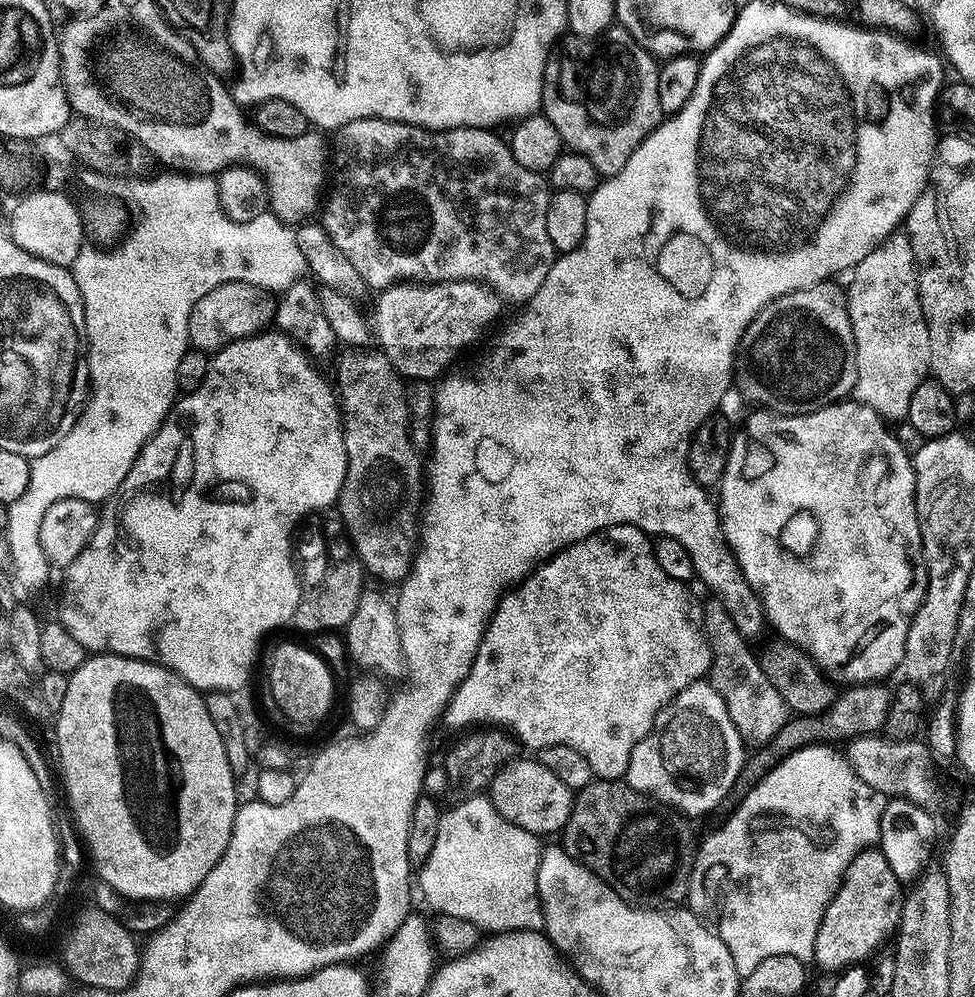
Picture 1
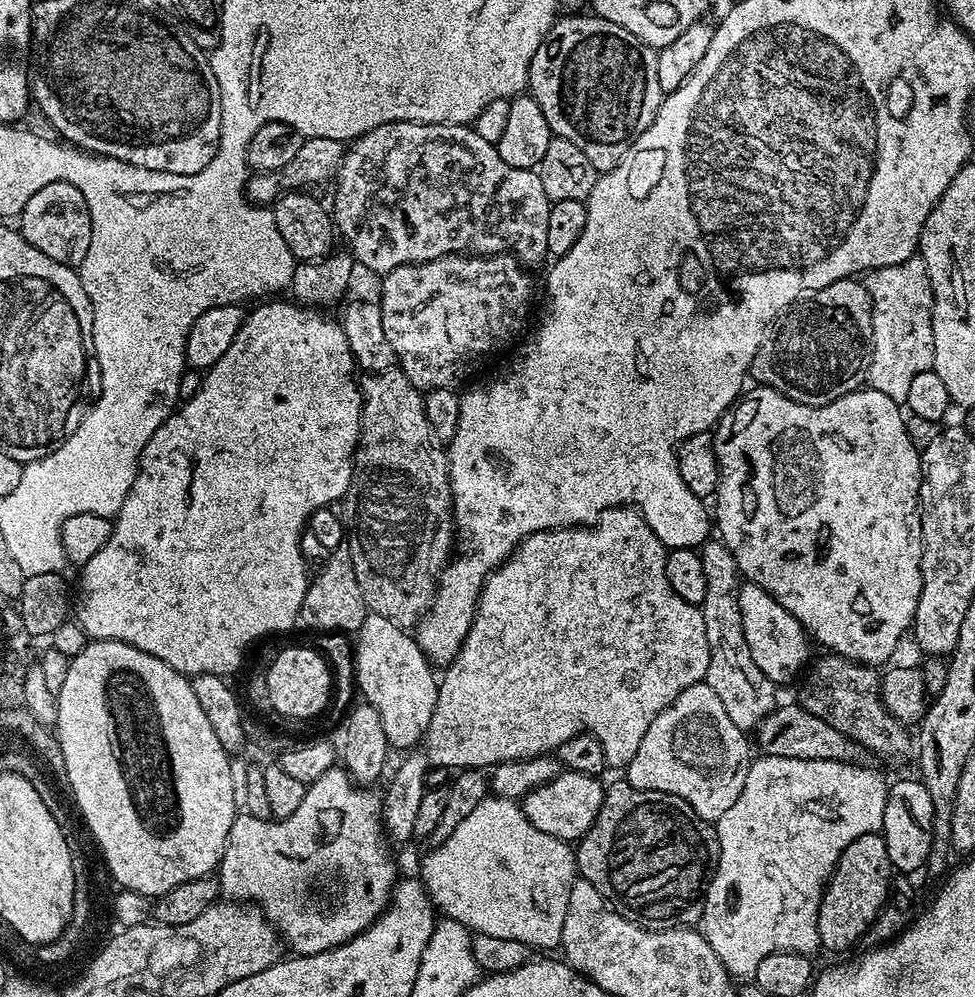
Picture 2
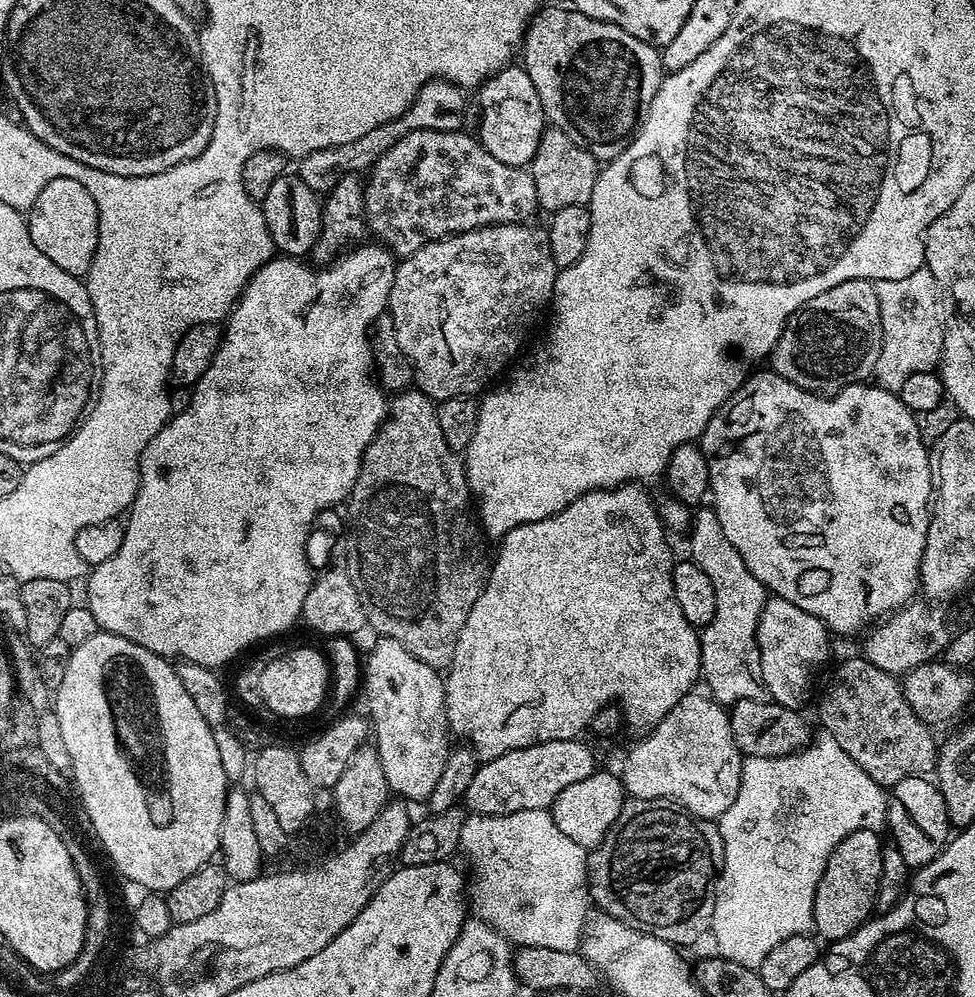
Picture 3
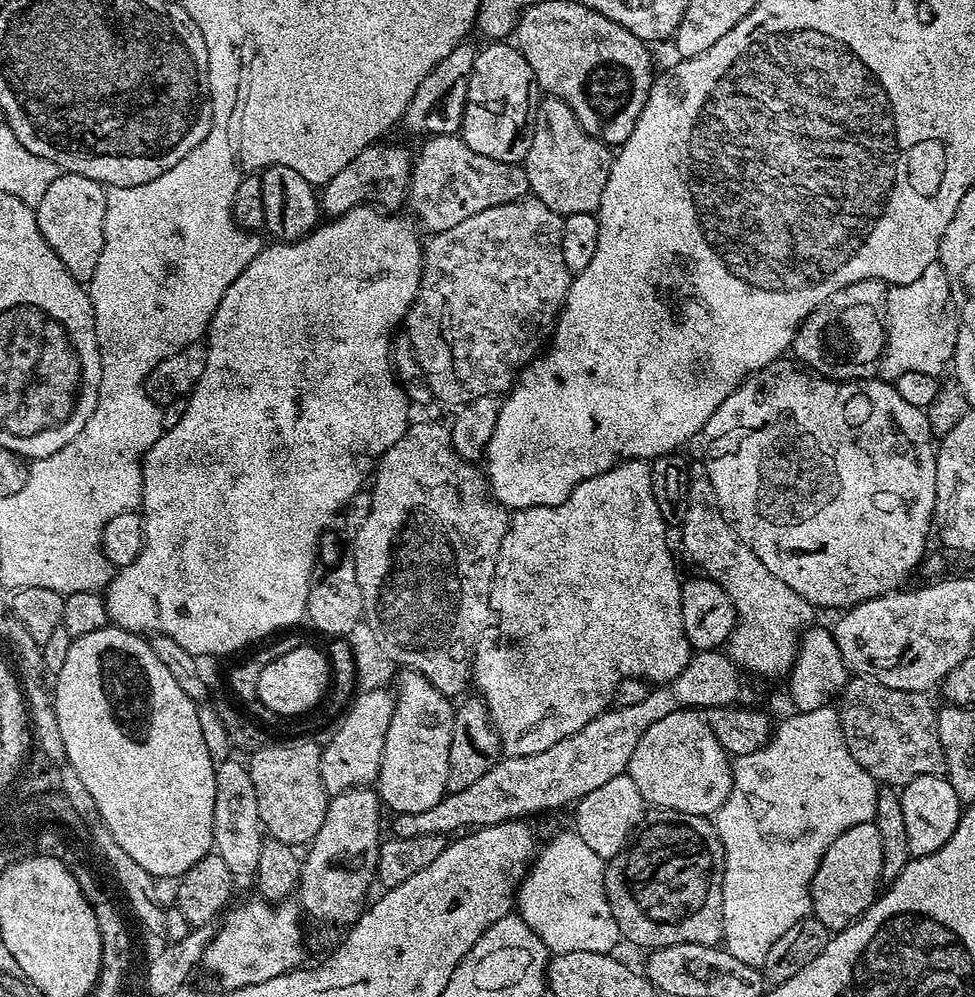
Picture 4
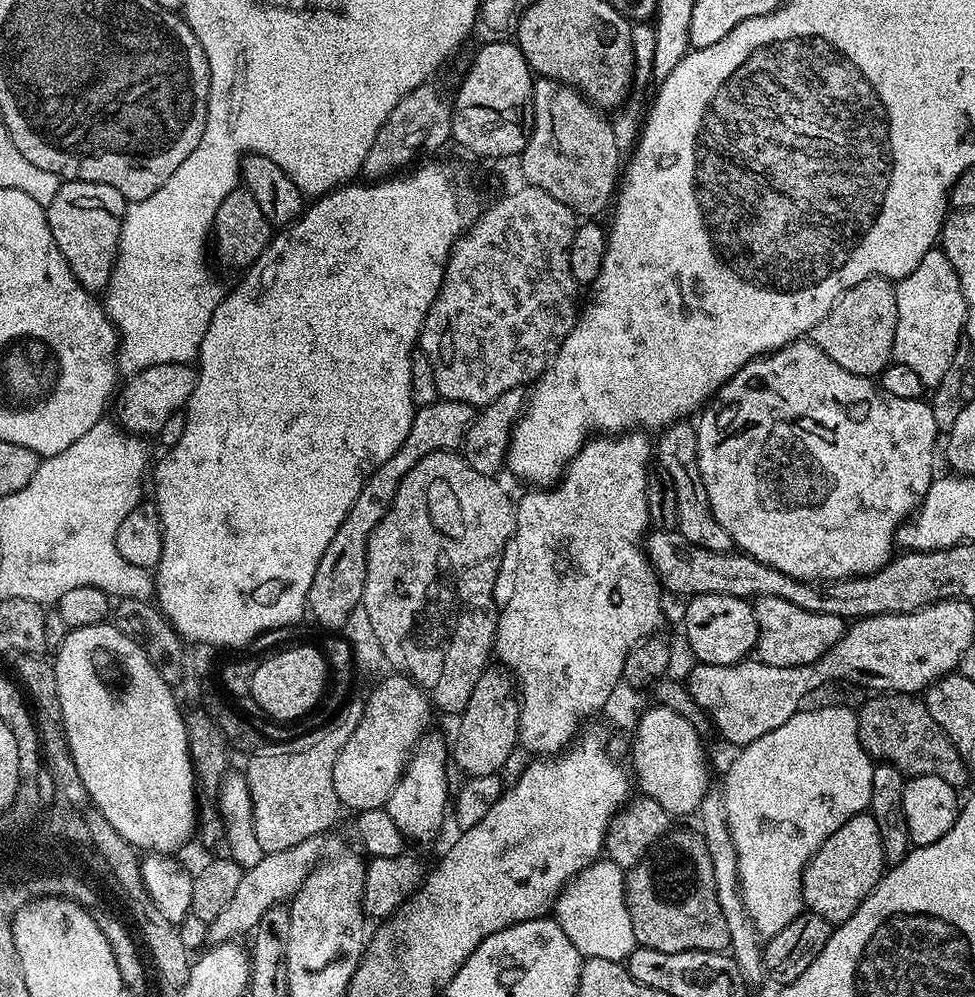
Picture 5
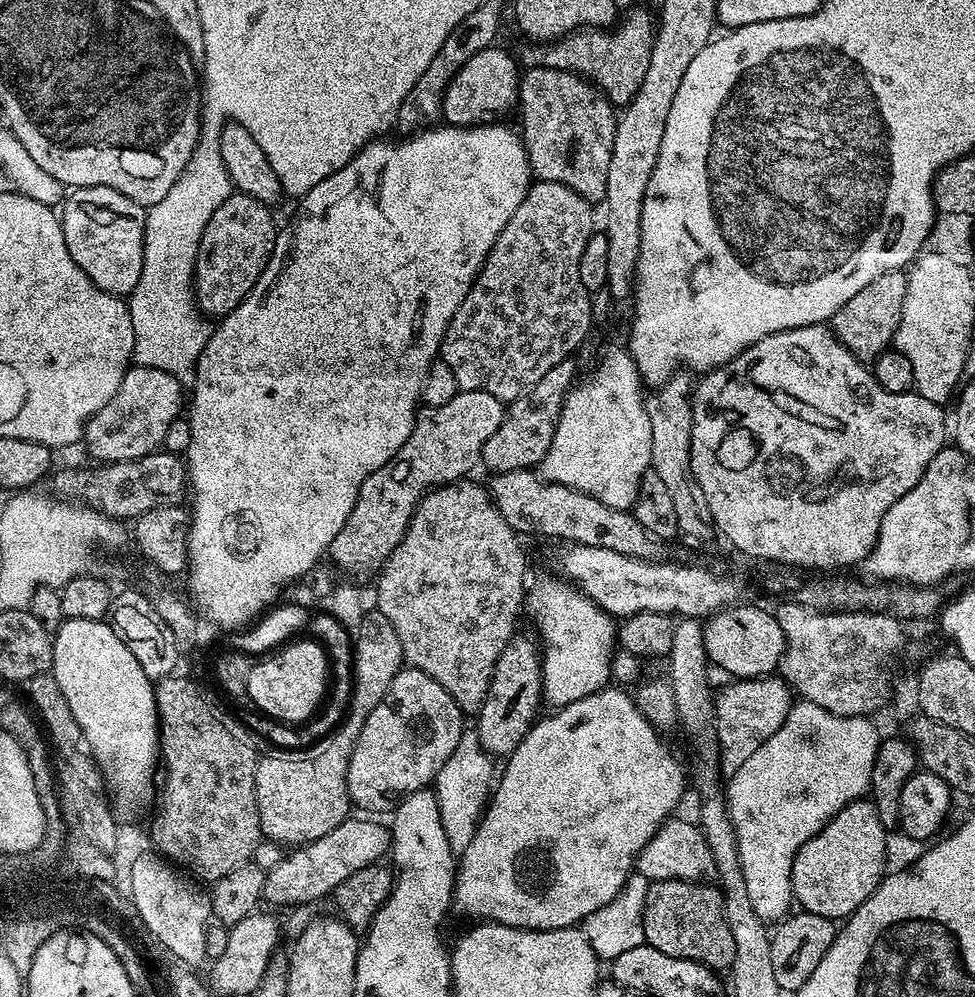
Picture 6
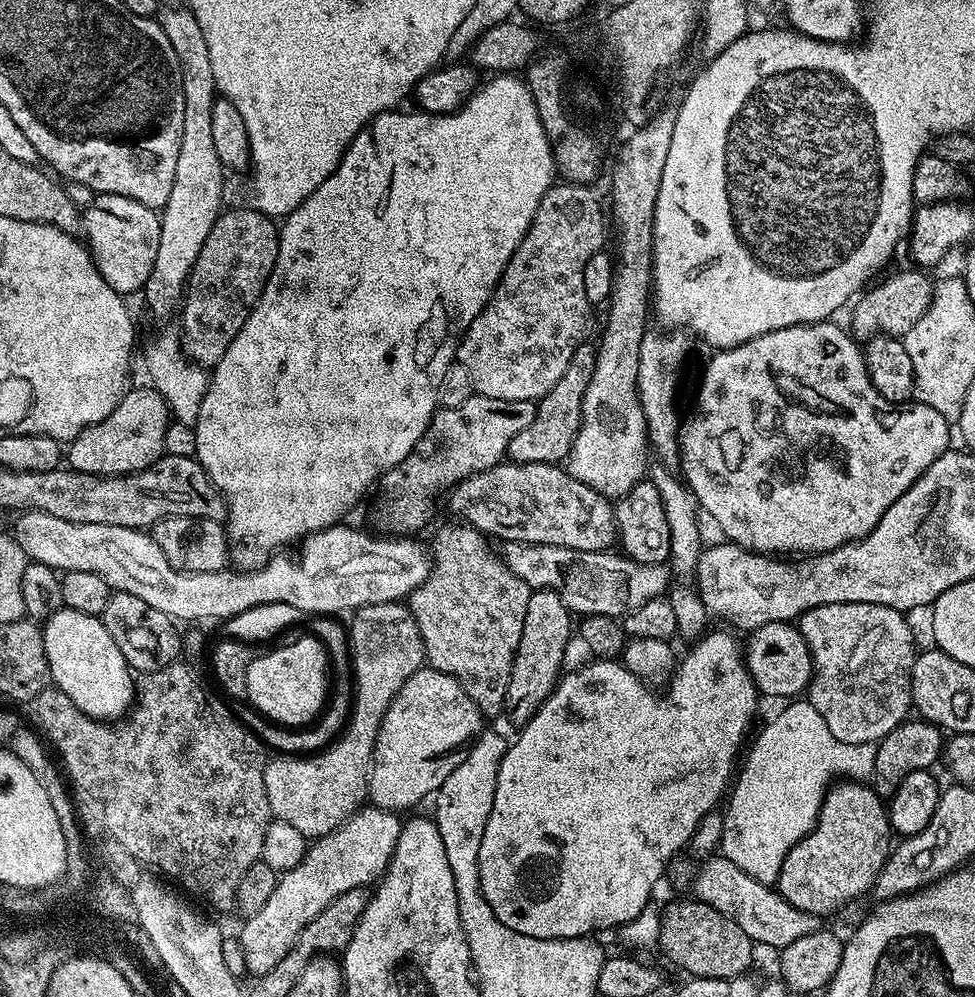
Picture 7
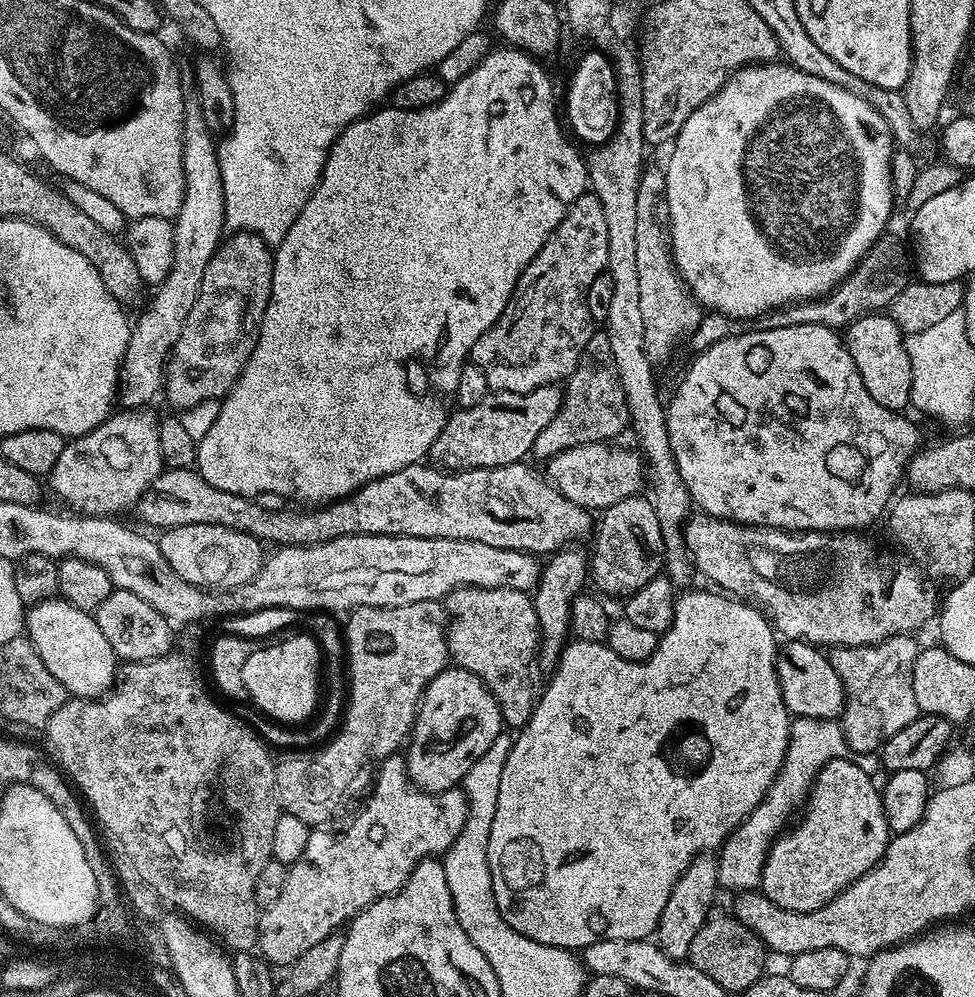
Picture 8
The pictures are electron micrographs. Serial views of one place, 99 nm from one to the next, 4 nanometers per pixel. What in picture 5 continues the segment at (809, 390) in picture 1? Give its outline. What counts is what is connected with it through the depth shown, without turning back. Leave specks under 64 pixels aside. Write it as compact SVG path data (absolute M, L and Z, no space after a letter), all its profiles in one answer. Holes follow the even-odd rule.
M871 276L858 282L850 291L837 300L826 318L813 326L812 343L822 350L842 370L869 378L879 377L892 360L894 330L896 329L896 290L893 281L883 276Z

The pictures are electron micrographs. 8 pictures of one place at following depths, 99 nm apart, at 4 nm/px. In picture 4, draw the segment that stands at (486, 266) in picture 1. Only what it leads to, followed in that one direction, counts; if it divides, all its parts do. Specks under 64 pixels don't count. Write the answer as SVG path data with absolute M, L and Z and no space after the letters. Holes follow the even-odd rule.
M459 135L429 136L421 144L424 145L420 152L418 148L418 155L412 162L412 178L408 181L406 195L408 204L412 207L411 215L428 234L450 230L450 226L458 226L458 222L466 222L466 218L482 214L482 210L490 210L490 206L502 206L529 195L528 179L521 165L494 162L494 158L485 158L483 154L475 153Z

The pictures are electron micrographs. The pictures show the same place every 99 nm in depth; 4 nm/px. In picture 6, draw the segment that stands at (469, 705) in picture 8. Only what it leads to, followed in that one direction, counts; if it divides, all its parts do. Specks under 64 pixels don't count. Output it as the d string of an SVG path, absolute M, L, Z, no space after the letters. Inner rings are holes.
M401 667L399 674L390 682L390 690L382 694L382 702L370 710L370 718L366 718L366 726L362 726L362 734L358 734L354 754L350 756L346 782L348 783L348 799L353 805L365 808L365 813L380 814L376 812L391 813L404 797L412 792L427 789L433 783L446 763L446 758L454 754L460 736L466 731L465 713L446 694L430 674L422 674L417 668Z

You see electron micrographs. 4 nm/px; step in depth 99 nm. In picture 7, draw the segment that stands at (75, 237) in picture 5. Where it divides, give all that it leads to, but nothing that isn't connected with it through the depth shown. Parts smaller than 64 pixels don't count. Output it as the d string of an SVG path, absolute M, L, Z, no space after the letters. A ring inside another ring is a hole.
M105 192L83 209L82 236L98 274L102 274L113 290L129 294L143 289L150 270L154 270L154 258L158 258L160 218L157 209L134 202L134 198Z

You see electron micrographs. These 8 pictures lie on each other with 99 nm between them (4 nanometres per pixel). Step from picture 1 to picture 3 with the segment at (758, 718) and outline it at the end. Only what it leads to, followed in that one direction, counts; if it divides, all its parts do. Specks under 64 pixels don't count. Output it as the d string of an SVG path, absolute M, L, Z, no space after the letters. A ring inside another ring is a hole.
M700 506L695 509L690 520L690 533L687 555L702 570L706 570L706 578L710 578L714 586L714 618L700 632L700 670L703 683L708 683L707 691L718 704L731 706L740 700L763 700L766 696L762 670L760 669L760 650L756 641L756 631L760 614L769 598L769 591L742 562L742 554L734 550L730 538L722 534L722 522L718 522L716 510L711 506Z

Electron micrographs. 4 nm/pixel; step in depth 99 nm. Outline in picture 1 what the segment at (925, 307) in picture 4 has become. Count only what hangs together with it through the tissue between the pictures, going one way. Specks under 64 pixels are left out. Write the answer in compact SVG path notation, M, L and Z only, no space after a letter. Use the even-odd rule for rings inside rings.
M896 234L875 248L854 269L856 281L847 285L848 312L852 315L852 329L856 339L858 378L854 389L857 401L879 412L885 421L907 421L910 397L914 390L930 376L932 355L930 354L930 330L920 301L920 274L916 255L907 234Z

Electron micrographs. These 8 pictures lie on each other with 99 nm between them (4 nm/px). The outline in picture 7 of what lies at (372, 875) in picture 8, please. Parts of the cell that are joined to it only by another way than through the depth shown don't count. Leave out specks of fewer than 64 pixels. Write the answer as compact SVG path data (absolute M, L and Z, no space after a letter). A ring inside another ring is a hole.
M364 806L353 812L348 817L348 821L335 828L333 832L313 839L307 845L307 852L300 864L283 873L277 879L274 894L270 894L270 902L266 902L266 906L262 906L262 910L258 910L258 914L247 917L243 921L244 929L238 932L238 938L242 942L246 954L247 971L252 972L253 977L274 970L274 966L278 966L278 962L282 962L282 958L286 958L290 946L294 946L298 934L302 934L302 930L306 930L306 926L310 922L314 922L314 918L318 918L318 914L322 914L322 910L326 910L326 906L330 906L330 902L334 902L334 898L346 894L346 890L367 889L379 881L392 861L402 827L401 817L396 816L399 815L392 810Z

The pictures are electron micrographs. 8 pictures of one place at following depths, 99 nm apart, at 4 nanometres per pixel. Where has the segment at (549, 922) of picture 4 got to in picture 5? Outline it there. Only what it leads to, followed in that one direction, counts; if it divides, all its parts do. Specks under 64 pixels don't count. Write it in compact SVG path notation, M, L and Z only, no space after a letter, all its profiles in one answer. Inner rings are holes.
M597 858L572 877L557 896L554 919L581 957L624 962L638 946L634 938L634 926L630 926L630 912L624 902L625 875L625 869L619 868L612 860Z

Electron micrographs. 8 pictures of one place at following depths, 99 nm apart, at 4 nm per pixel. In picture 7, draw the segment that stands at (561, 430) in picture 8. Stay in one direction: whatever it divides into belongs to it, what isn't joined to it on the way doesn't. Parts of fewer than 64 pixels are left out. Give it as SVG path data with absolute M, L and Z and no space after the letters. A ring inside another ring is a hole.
M585 342L574 350L574 358L570 358L570 366L566 366L566 374L558 378L558 382L538 401L536 417L514 442L510 442L507 459L514 464L555 464L567 461L568 451L572 449L574 438L580 429L582 404L586 388L590 386L590 378L594 378L597 345Z

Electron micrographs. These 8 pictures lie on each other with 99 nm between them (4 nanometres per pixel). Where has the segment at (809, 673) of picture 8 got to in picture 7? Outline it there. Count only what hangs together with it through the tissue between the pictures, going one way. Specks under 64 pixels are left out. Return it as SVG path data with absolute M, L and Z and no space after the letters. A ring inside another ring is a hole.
M770 622L761 628L751 629L752 636L743 645L744 664L748 667L748 673L752 675L752 681L756 684L757 693L764 696L788 696L784 698L796 698L812 683L812 655L802 638L799 627L792 622Z

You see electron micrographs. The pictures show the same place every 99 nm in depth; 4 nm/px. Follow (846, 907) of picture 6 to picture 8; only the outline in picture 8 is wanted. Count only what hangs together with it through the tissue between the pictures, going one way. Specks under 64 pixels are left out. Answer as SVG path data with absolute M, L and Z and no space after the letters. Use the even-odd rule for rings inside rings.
M831 760L826 762L826 766L822 766L812 784L812 791L808 793L806 811L803 813L805 816L799 817L800 825L777 836L768 851L760 875L759 891L770 898L774 906L782 906L782 910L795 912L822 910L822 906L829 904L838 893L849 888L854 881L862 878L862 874L880 863L884 851L888 849L890 833L880 801L881 789L872 779L869 772L862 770L862 766L853 761Z

